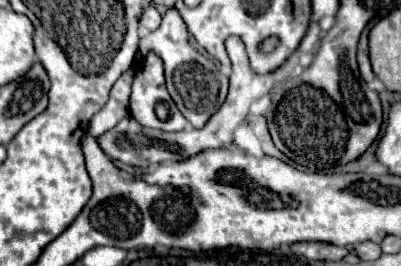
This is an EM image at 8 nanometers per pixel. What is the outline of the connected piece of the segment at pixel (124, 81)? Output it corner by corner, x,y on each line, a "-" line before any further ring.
128,68
112,86
110,90
110,98
104,104
104,108
100,112
96,112
92,116
88,134
98,138
100,134
104,134
106,130
114,128
124,116
128,116
128,98
130,98
130,84
134,78
134,68

